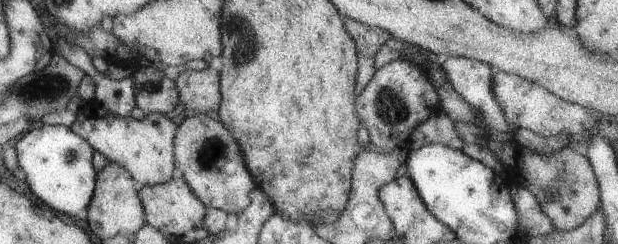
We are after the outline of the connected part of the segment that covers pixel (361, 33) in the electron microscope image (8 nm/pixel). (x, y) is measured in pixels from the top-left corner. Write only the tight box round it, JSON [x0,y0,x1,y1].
[343,18,392,95]

